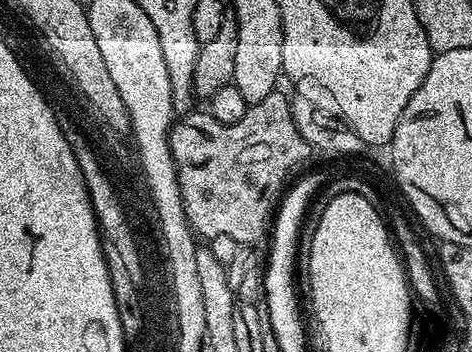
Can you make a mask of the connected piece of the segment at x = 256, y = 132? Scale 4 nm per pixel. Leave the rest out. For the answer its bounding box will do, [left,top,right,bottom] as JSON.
[170,89,313,245]

